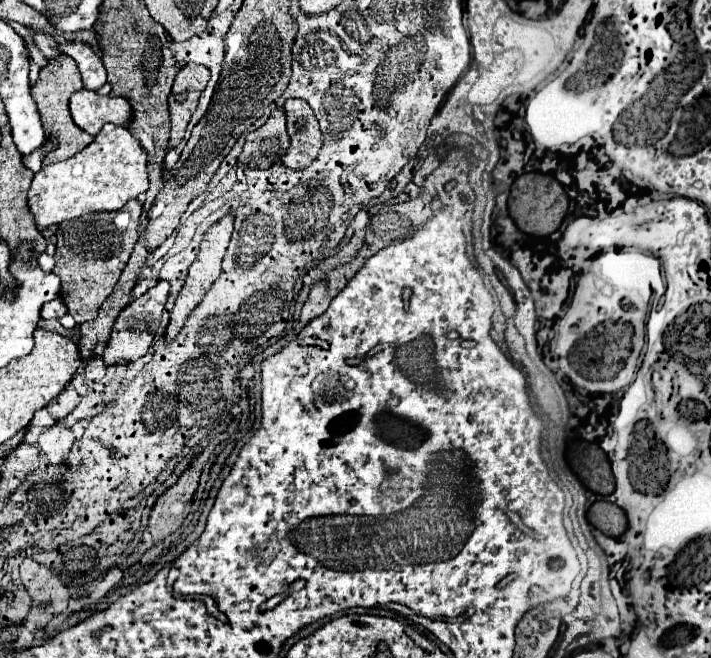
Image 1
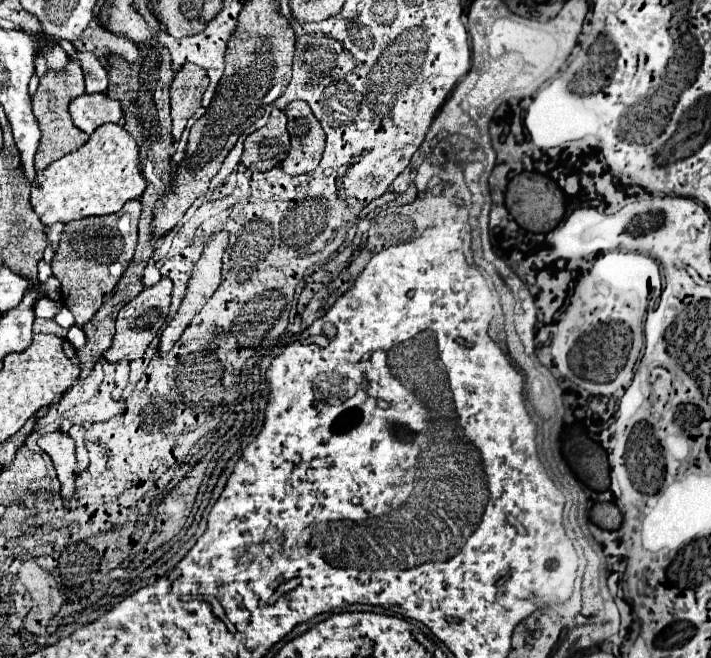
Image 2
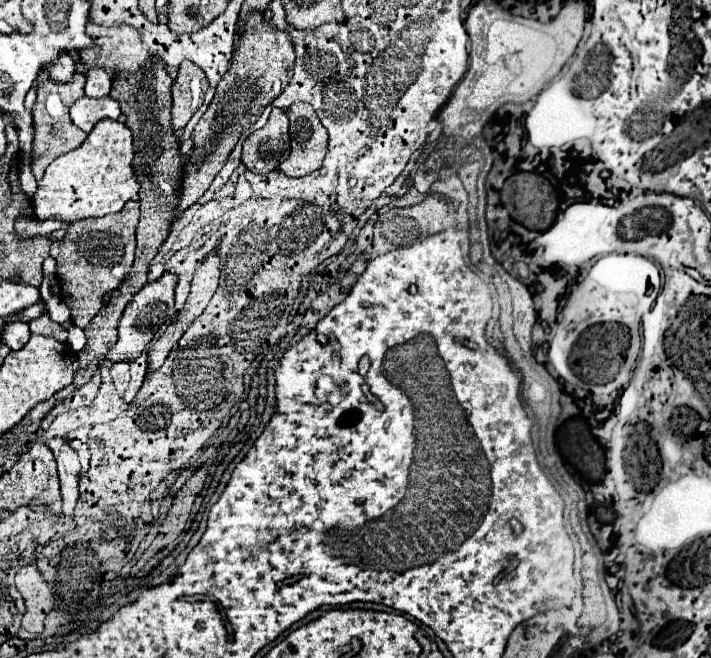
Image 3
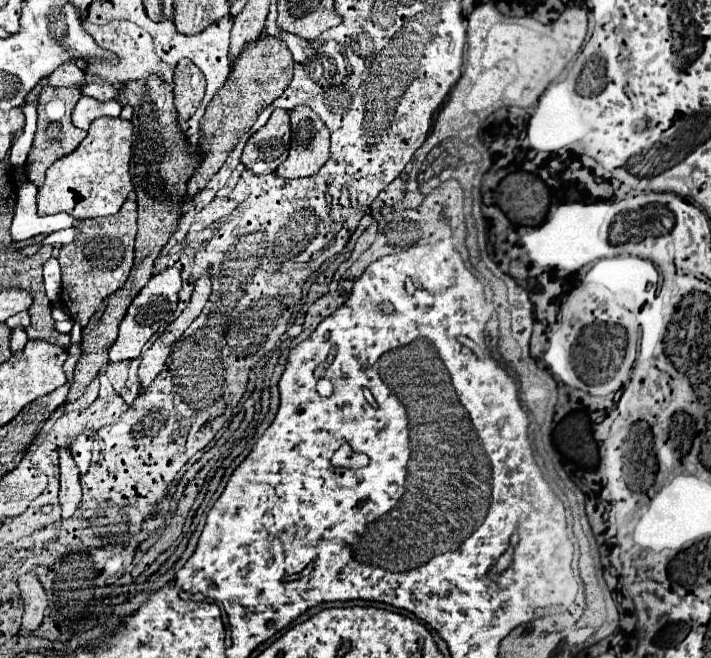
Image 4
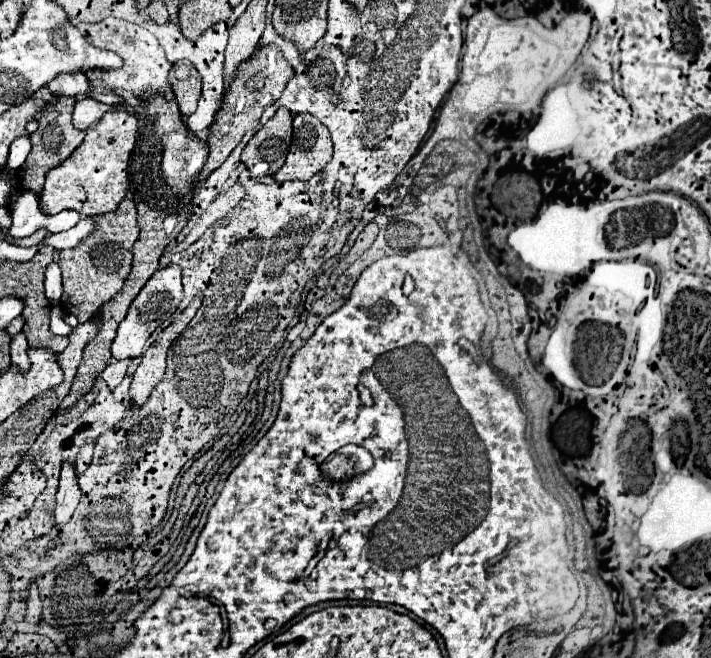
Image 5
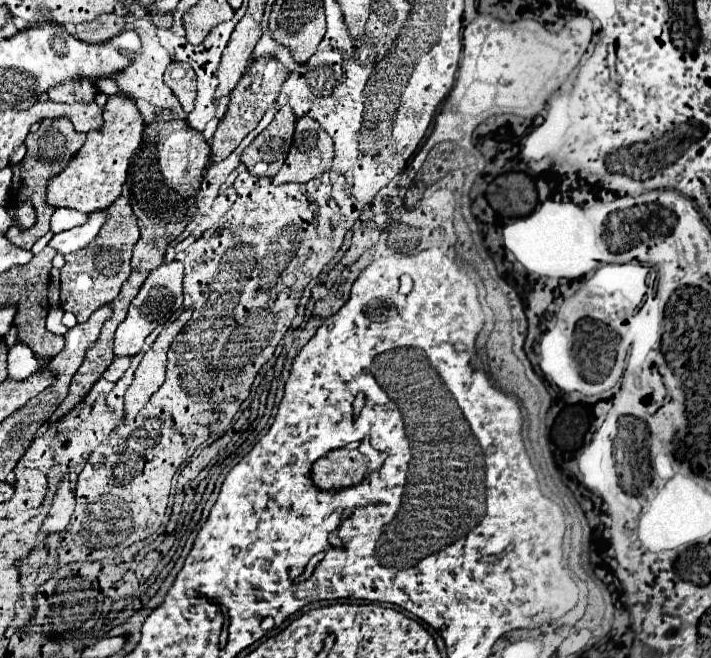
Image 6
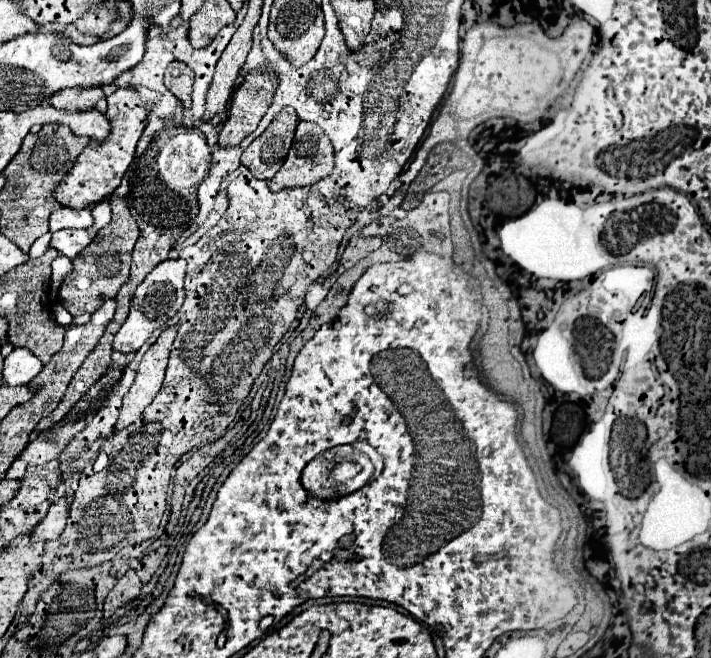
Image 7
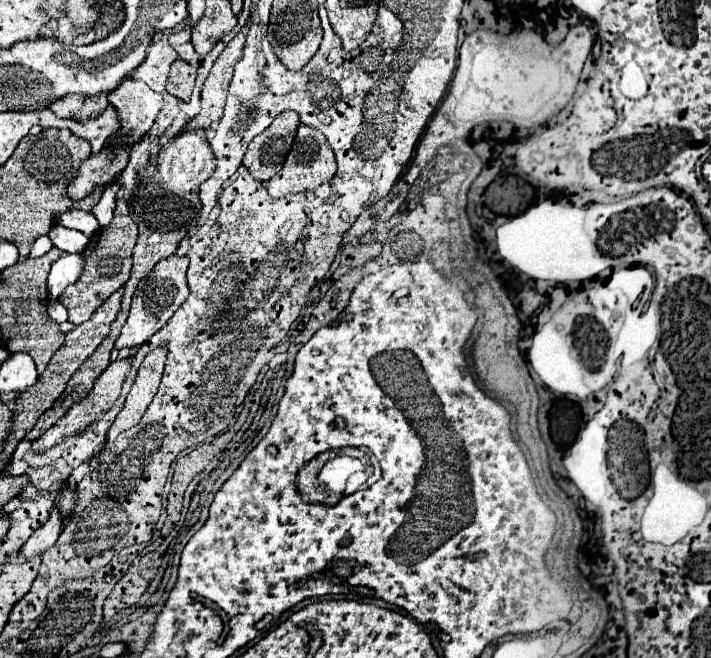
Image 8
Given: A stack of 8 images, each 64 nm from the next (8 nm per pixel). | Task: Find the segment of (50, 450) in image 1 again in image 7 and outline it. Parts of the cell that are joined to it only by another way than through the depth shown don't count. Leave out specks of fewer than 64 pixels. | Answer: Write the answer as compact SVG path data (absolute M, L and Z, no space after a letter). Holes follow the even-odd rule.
M58 498L46 518L36 526L36 530L32 532L32 538L30 542L36 544L36 542L48 542L48 540L56 540L62 532L64 532L64 526L66 526L66 518L68 518L68 500L66 498Z

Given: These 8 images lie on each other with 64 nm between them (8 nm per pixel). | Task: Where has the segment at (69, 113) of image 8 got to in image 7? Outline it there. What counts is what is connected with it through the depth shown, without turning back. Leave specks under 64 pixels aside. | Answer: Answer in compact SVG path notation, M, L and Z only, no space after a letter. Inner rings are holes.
M68 88L66 92L58 92L56 96L52 96L52 100L48 100L54 108L58 110L66 110L66 112L86 112L96 108L98 100L104 98L102 88L98 90L80 90L80 88Z

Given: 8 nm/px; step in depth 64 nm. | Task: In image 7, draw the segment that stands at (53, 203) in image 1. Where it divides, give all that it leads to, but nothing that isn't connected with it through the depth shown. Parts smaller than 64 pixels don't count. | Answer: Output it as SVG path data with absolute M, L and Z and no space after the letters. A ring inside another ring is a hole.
M144 86L116 88L116 92L110 94L106 100L108 100L106 116L112 122L112 132L100 144L92 140L90 146L84 150L84 154L80 154L80 158L76 160L76 164L72 166L68 176L56 188L54 196L64 206L80 210L80 208L86 208L88 204L96 204L96 202L104 200L108 194L112 194L118 188L126 168L130 166L130 162L134 158L136 144L138 144L138 140L148 124L148 116L158 102L156 94Z

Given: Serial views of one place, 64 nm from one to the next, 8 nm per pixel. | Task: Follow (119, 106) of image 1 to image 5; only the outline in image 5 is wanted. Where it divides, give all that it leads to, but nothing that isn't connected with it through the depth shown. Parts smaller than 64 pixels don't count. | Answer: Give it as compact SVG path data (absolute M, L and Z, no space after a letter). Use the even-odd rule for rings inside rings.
M78 98L76 104L74 104L74 112L72 112L72 118L74 118L74 128L78 130L88 130L92 124L96 124L108 110L112 110L112 106L108 104L100 104L92 98Z

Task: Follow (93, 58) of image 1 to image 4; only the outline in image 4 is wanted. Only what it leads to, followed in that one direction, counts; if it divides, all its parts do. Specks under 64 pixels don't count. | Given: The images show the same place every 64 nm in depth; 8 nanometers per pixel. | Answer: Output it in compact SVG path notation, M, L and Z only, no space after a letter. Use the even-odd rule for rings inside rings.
M100 78L92 80L90 84L86 84L86 86L82 88L82 94L86 94L86 96L92 96L92 98L96 98L98 102L116 100L116 96L118 96L116 88L110 88L110 84L104 84L104 80L100 80Z

